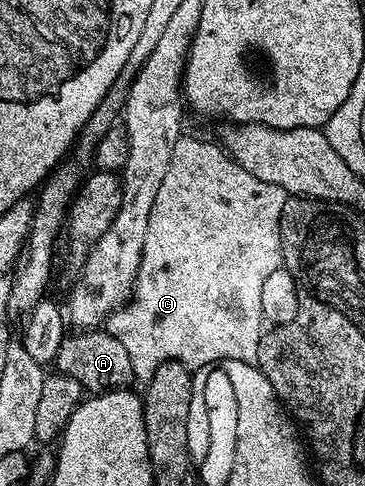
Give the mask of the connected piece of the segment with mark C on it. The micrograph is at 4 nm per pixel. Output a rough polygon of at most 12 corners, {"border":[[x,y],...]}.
{"border":[[181,136],[133,296],[135,381],[259,364],[289,195]]}

